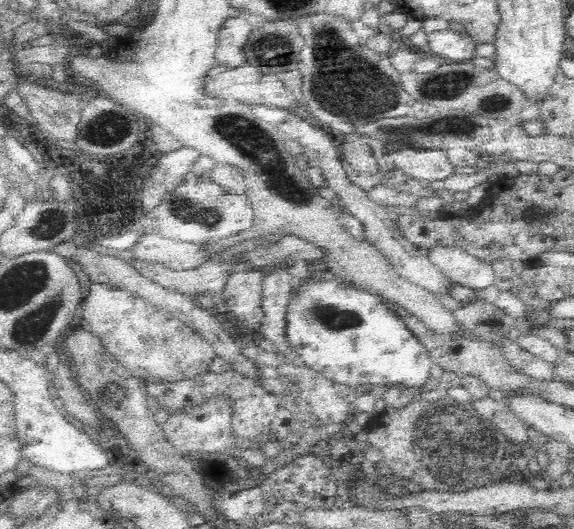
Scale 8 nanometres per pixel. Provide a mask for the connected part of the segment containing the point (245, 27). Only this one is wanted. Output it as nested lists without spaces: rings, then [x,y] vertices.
[[[229,17],[224,21],[218,32],[218,44],[214,54],[219,64],[238,68],[248,61],[243,52],[243,46],[251,33],[251,28],[244,19],[239,17]]]

